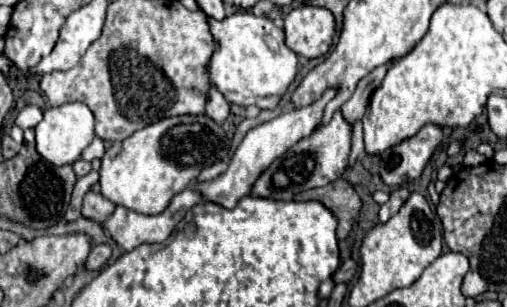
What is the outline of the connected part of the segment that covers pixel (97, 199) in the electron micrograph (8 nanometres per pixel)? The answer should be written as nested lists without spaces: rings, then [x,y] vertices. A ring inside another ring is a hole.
[[[88,191],[84,197],[84,205],[82,205],[82,215],[92,219],[92,221],[104,221],[112,215],[112,211],[116,209],[116,205],[108,199],[104,199],[100,193]]]

